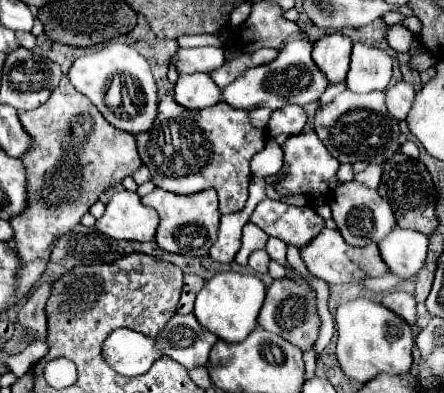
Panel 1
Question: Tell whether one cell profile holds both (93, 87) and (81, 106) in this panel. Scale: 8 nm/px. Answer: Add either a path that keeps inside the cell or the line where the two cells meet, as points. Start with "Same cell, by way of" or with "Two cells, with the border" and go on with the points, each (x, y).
Two cells, with the border (67, 74), (72, 86), (75, 86), (80, 94), (87, 96), (114, 128), (129, 132), (135, 137)

